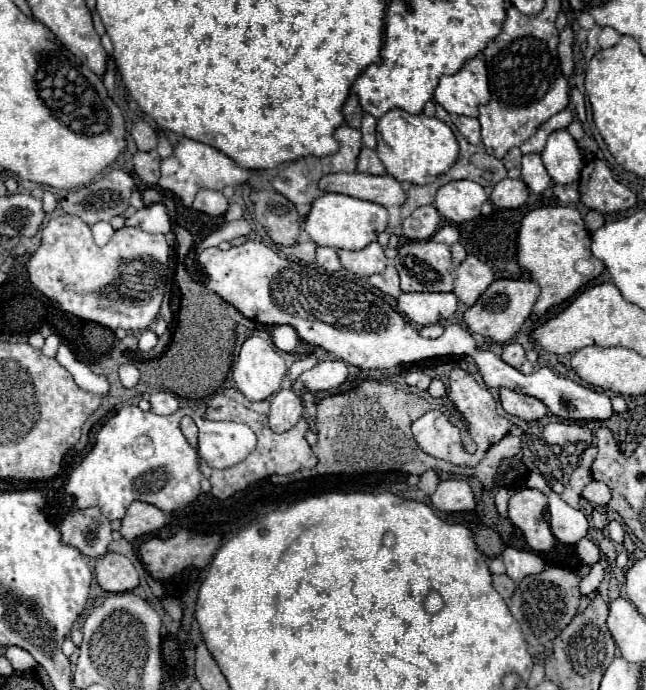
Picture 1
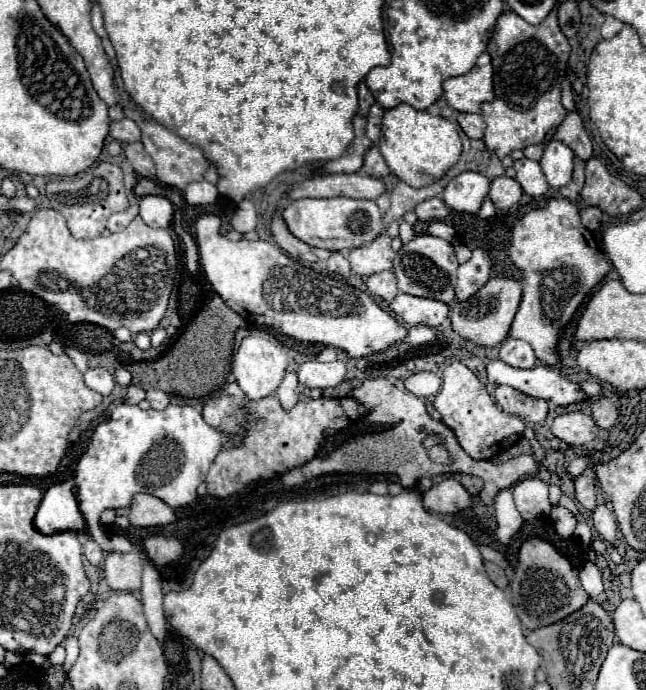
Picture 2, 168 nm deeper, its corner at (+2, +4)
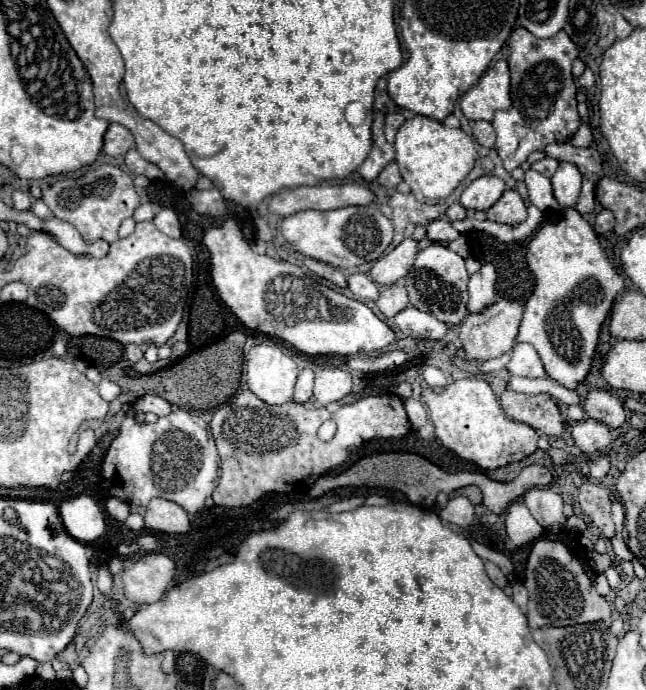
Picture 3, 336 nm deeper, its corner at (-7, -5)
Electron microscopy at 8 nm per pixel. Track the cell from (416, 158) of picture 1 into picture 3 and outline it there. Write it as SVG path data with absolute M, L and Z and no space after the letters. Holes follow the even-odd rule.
M424 115L408 119L398 129L394 147L402 179L422 203L442 203L464 181L478 159L478 149L474 149L472 139L462 129L448 129L440 121Z

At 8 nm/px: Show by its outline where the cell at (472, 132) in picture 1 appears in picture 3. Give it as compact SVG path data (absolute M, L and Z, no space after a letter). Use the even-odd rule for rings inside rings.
M474 121L472 123L472 135L476 137L476 141L484 147L494 147L496 141L496 133L494 127L488 121Z

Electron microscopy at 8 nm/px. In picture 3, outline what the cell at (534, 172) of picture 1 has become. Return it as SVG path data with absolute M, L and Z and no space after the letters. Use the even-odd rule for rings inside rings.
M530 169L526 171L526 187L528 187L528 195L530 195L530 201L544 213L550 213L550 211L556 211L558 209L558 203L554 199L554 193L552 193L552 185L550 185L550 179L540 175L538 171Z

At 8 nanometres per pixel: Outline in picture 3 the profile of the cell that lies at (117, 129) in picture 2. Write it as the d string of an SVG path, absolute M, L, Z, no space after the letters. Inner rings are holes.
M110 123L110 127L104 133L104 147L102 147L102 151L106 155L116 157L116 155L126 155L134 147L136 147L136 143L134 143L132 133L126 127L118 125L118 123Z

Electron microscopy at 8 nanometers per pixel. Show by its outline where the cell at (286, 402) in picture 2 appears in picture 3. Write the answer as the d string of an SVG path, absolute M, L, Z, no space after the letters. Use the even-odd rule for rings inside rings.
M304 369L298 377L296 391L294 391L294 401L296 403L308 403L312 397L312 383L314 383L314 373L310 369Z

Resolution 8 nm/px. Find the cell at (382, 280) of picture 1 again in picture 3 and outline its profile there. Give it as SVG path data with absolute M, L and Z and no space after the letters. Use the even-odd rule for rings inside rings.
M398 283L386 287L380 293L380 297L376 301L376 307L380 309L380 313L384 317L394 317L398 311L408 307L408 293L406 293L406 289L402 285L398 285Z

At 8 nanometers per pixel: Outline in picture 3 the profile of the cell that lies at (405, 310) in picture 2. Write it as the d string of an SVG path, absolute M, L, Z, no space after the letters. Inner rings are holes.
M406 307L402 309L396 317L394 323L398 329L412 339L442 339L448 333L448 325L438 321L434 315L418 311L416 307Z

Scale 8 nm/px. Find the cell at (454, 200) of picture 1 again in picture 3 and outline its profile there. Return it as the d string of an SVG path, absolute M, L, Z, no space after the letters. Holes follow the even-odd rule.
M480 177L462 191L460 203L466 209L488 211L502 197L504 189L506 183L500 177Z

